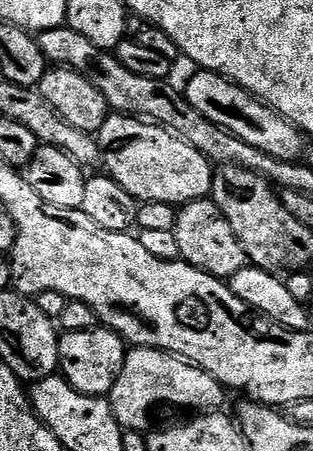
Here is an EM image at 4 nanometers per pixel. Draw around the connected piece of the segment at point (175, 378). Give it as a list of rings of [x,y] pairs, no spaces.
[[[134,346],[126,354],[123,369],[115,381],[112,393],[107,398],[121,428],[125,431],[145,433],[150,430],[149,414],[152,413],[153,407],[159,406],[160,403],[170,403],[173,407],[190,407],[193,413],[217,413],[224,408],[221,406],[225,403],[225,395],[227,395],[227,388],[215,377],[211,377],[211,373],[198,367],[196,363],[191,363],[189,360],[181,358],[180,355],[159,351],[155,347]]]

